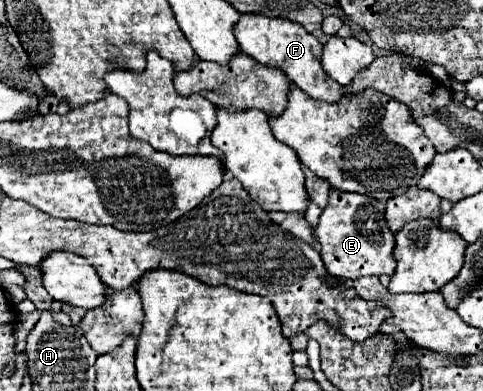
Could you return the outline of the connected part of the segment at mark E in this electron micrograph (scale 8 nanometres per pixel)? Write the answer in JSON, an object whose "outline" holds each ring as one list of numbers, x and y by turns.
{"outline":[[330,191,328,205,322,209,320,221,314,227,314,235,318,243,322,245,320,255,326,265,326,271,334,277,344,277,344,279,358,279,364,275,392,275,396,269,396,259,392,257,394,251,394,233,388,229,386,219,384,219,384,203,374,201,372,197,366,197,362,193,342,193,342,191]]}

